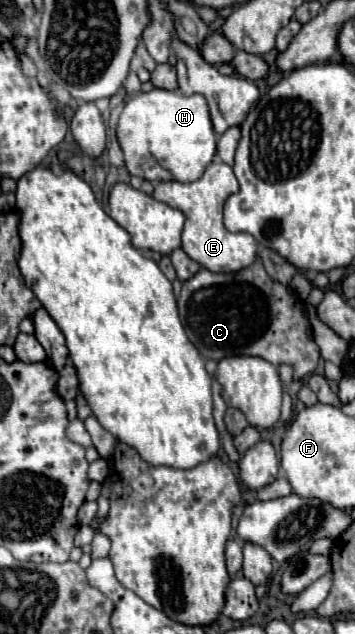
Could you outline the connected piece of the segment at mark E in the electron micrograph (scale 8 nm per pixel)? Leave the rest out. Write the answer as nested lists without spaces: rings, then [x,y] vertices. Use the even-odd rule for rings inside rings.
[[[213,161],[201,179],[193,183],[167,181],[155,187],[153,197],[173,209],[179,209],[185,215],[185,229],[181,237],[181,249],[197,261],[203,269],[211,273],[235,273],[249,267],[255,261],[257,245],[255,239],[247,233],[229,233],[223,225],[223,203],[225,199],[239,189],[235,173],[229,165]]]

